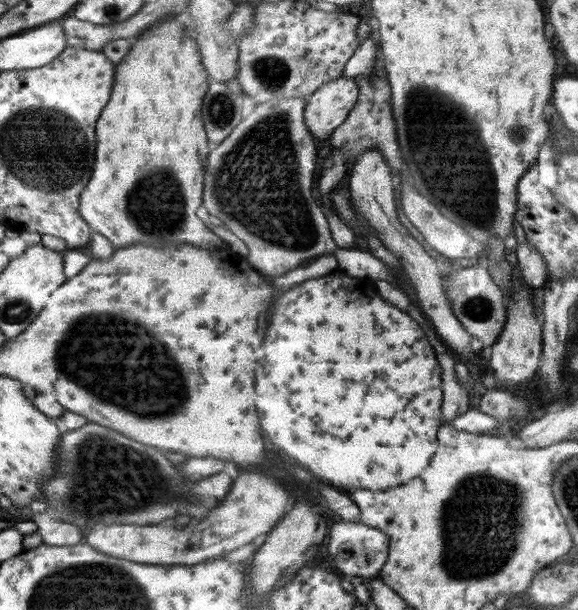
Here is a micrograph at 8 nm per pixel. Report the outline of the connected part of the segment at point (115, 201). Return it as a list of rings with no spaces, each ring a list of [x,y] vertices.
[[[166,17],[157,25],[148,27],[147,30],[135,39],[131,40],[130,52],[126,54],[122,62],[116,66],[114,72],[114,86],[110,95],[110,100],[102,109],[98,124],[96,124],[96,144],[95,144],[95,163],[93,171],[88,181],[88,185],[82,189],[79,198],[79,213],[81,217],[90,225],[92,231],[99,232],[102,236],[110,241],[114,250],[116,248],[126,248],[132,246],[130,242],[144,242],[148,246],[166,246],[166,244],[174,244],[174,242],[186,242],[186,244],[194,244],[194,246],[202,246],[202,250],[220,250],[223,254],[224,246],[228,244],[220,239],[215,233],[208,230],[208,226],[196,216],[196,208],[202,206],[202,186],[204,186],[204,172],[206,172],[206,158],[209,152],[208,139],[205,131],[204,123],[202,123],[202,101],[206,91],[208,91],[208,73],[202,66],[202,58],[198,52],[197,42],[185,33],[185,26],[182,24],[181,17]]]

